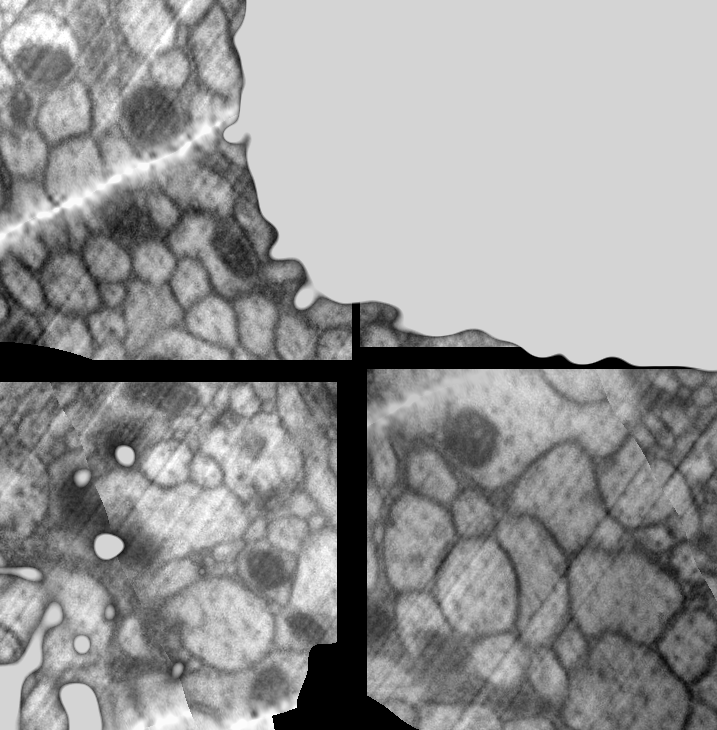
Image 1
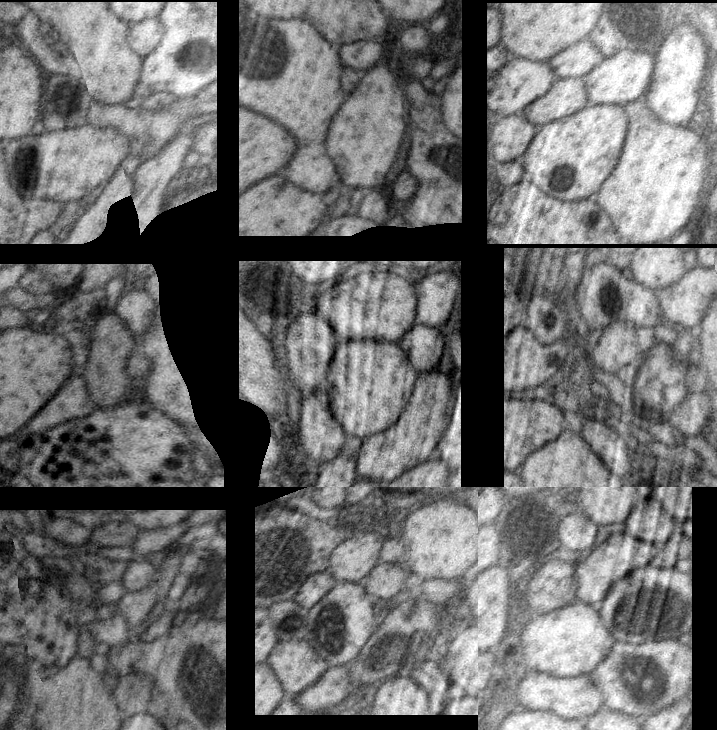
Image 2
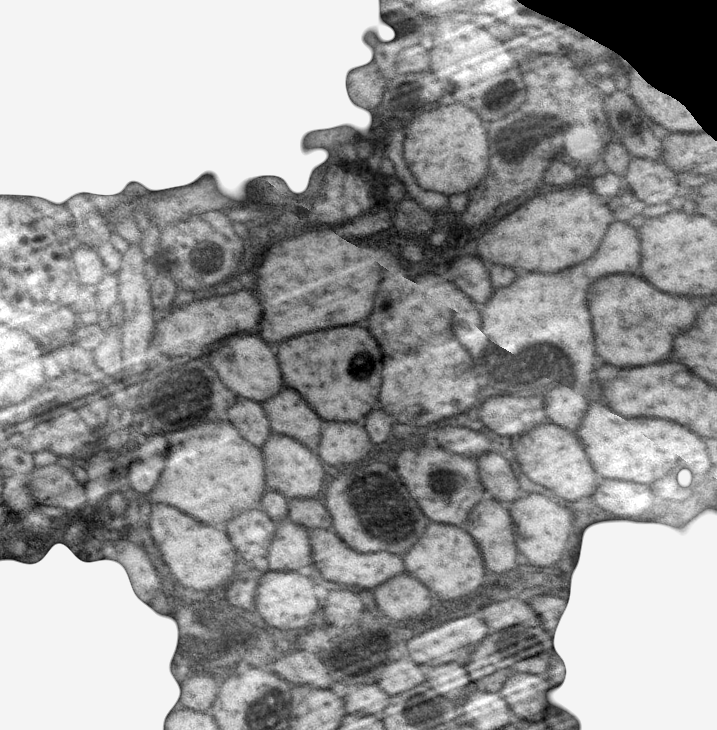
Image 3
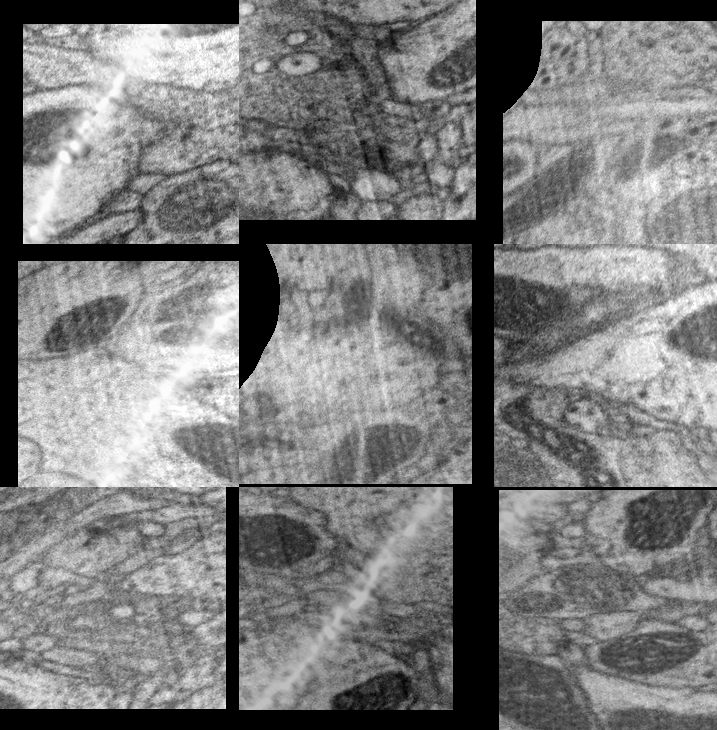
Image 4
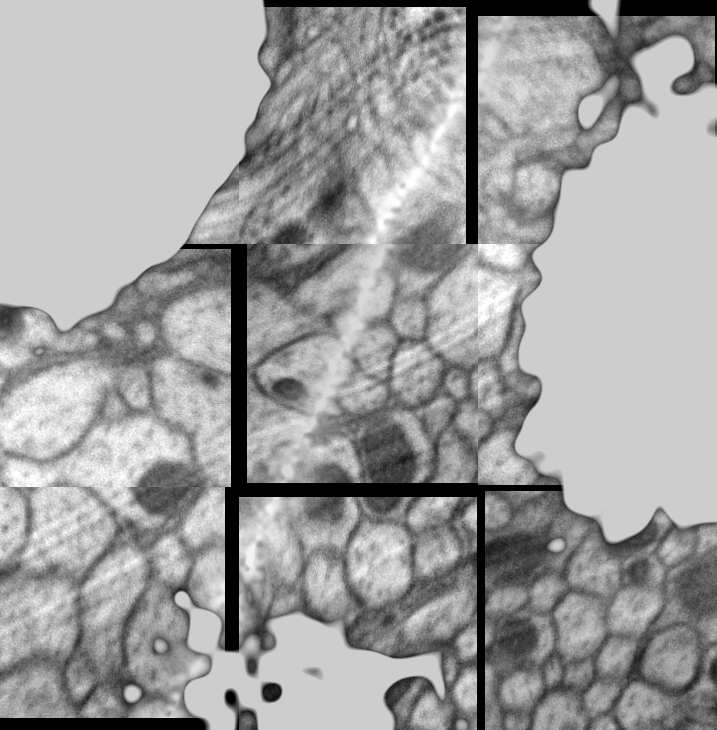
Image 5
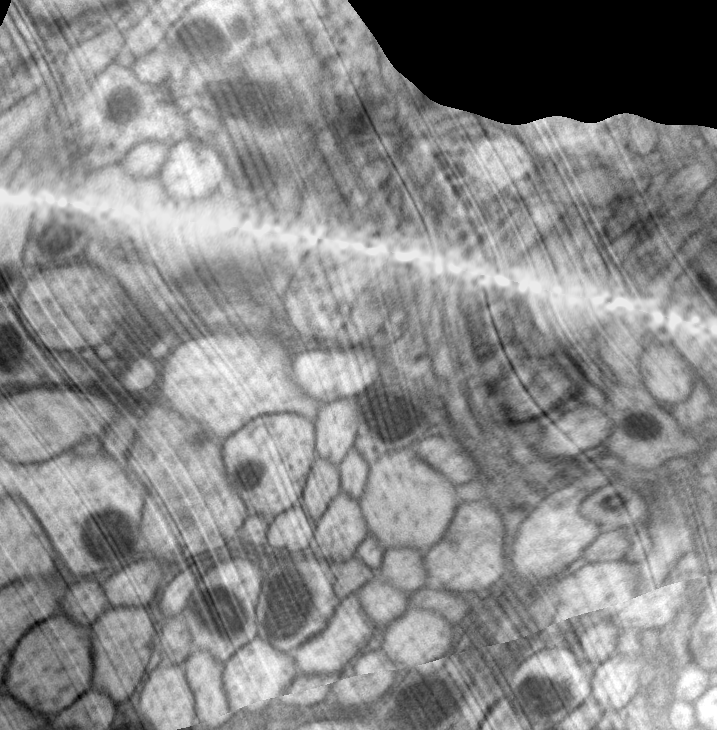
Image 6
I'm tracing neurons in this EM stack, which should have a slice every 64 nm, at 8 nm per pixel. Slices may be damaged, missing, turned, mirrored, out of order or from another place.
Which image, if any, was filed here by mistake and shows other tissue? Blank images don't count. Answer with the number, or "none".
4

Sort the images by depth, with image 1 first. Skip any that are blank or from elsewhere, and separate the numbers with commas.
1, 6, 2, 5, 3

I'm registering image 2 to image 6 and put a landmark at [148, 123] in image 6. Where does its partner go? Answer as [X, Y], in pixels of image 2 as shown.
[180, 33]

